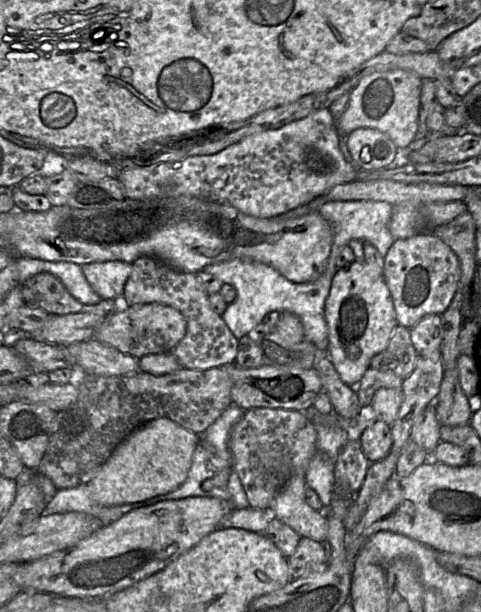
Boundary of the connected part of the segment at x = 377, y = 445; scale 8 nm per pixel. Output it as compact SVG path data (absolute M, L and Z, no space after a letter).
M369 419L358 440L370 463L381 461L392 448L391 426L380 420Z

